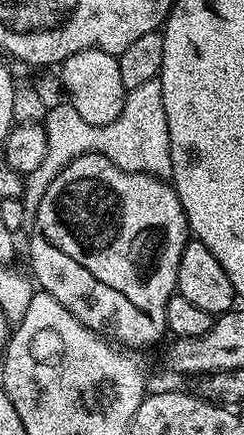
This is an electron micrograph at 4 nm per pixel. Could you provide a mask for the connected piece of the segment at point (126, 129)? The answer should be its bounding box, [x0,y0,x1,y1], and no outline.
[21,78,172,216]

